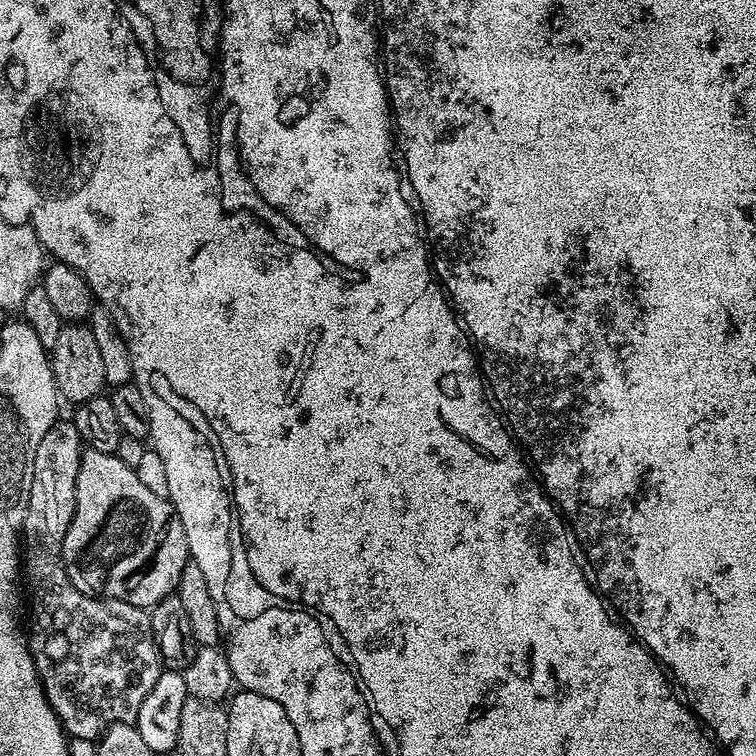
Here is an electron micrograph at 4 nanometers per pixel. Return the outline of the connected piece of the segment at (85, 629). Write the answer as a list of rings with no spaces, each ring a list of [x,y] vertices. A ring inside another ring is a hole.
[[[58,418],[54,426],[42,434],[42,442],[38,442],[38,454],[34,454],[34,478],[28,499],[28,513],[22,533],[22,576],[25,581],[28,579],[28,588],[32,591],[32,633],[29,631],[26,639],[28,649],[32,651],[32,661],[40,675],[40,683],[44,685],[46,698],[51,702],[56,717],[64,725],[64,731],[69,737],[95,741],[112,724],[130,724],[135,721],[138,710],[142,710],[146,694],[150,694],[150,690],[154,690],[154,682],[158,682],[162,664],[158,659],[152,621],[145,609],[130,606],[130,602],[82,594],[82,590],[72,585],[64,569],[62,541],[74,518],[76,475],[80,453],[85,448],[78,430],[68,418]]]

